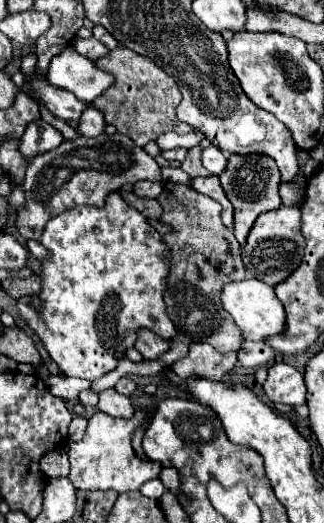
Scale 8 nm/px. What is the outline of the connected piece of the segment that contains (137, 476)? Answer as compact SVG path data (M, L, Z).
M137 409L133 413L133 417L129 417L129 419L119 419L119 417L111 417L103 411L95 411L89 417L83 439L67 445L67 455L71 461L69 479L73 481L73 485L83 491L115 489L117 493L123 493L123 491L137 491L145 481L159 477L159 473L163 469L161 463L141 459L135 453L133 443L131 443L133 433L139 427L143 427L147 421L149 421L149 411L145 411L145 409Z

